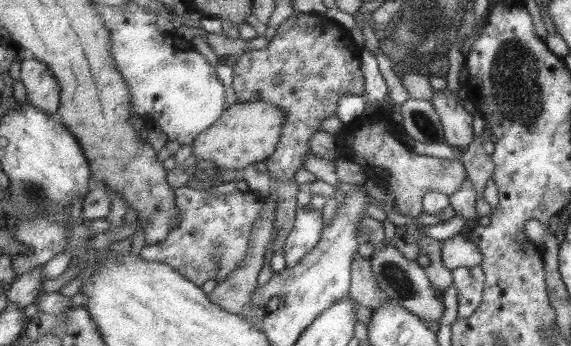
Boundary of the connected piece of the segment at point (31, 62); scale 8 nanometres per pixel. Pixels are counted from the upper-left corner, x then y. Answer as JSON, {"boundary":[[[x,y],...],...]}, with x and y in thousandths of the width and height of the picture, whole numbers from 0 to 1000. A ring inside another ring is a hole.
{"boundary":[[[61,165],[39,173],[37,234],[44,246],[47,292],[79,327],[100,335],[109,301],[109,257],[81,182]]]}

